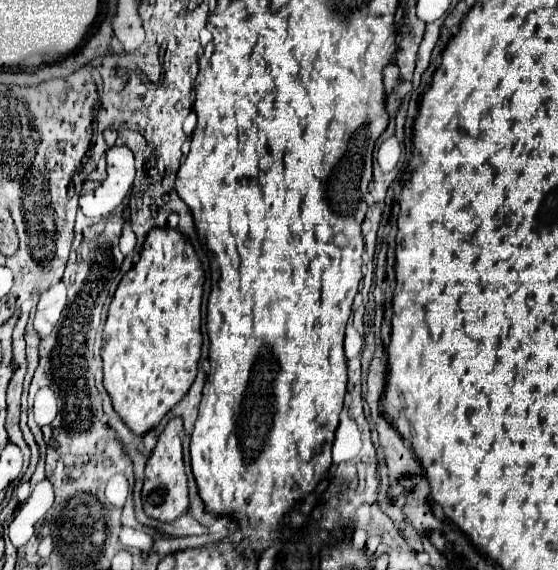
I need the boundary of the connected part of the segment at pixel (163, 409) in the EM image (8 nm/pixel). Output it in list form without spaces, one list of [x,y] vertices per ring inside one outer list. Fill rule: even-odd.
[[[177,227],[149,231],[141,257],[121,279],[103,329],[103,383],[131,431],[145,435],[183,399],[201,357],[201,303],[205,269]]]

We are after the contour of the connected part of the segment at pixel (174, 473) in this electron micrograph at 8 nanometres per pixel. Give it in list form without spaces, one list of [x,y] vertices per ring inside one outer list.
[[[175,417],[165,425],[165,431],[159,435],[157,447],[153,449],[147,469],[145,469],[145,485],[143,485],[143,509],[149,517],[159,521],[173,521],[183,515],[189,507],[189,489],[187,489],[187,475],[183,463],[183,449],[181,449],[181,433],[183,433],[183,419]]]

